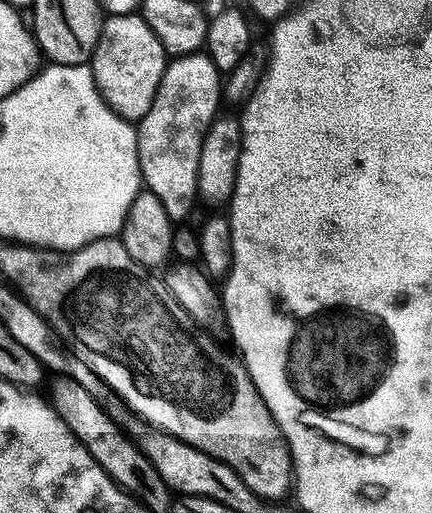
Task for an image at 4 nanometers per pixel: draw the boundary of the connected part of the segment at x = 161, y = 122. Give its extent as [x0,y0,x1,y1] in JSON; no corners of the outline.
[137,53,223,221]

